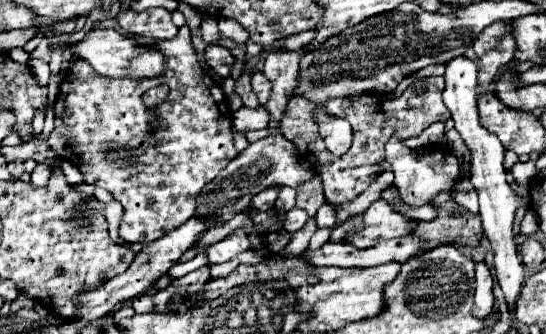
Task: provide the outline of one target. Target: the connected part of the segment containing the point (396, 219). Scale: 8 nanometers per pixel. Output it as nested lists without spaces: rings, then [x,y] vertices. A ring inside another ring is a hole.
[[[376,200],[364,212],[364,230],[346,234],[346,242],[352,242],[356,248],[370,248],[382,240],[400,238],[414,230],[412,218],[396,212],[386,200]]]

